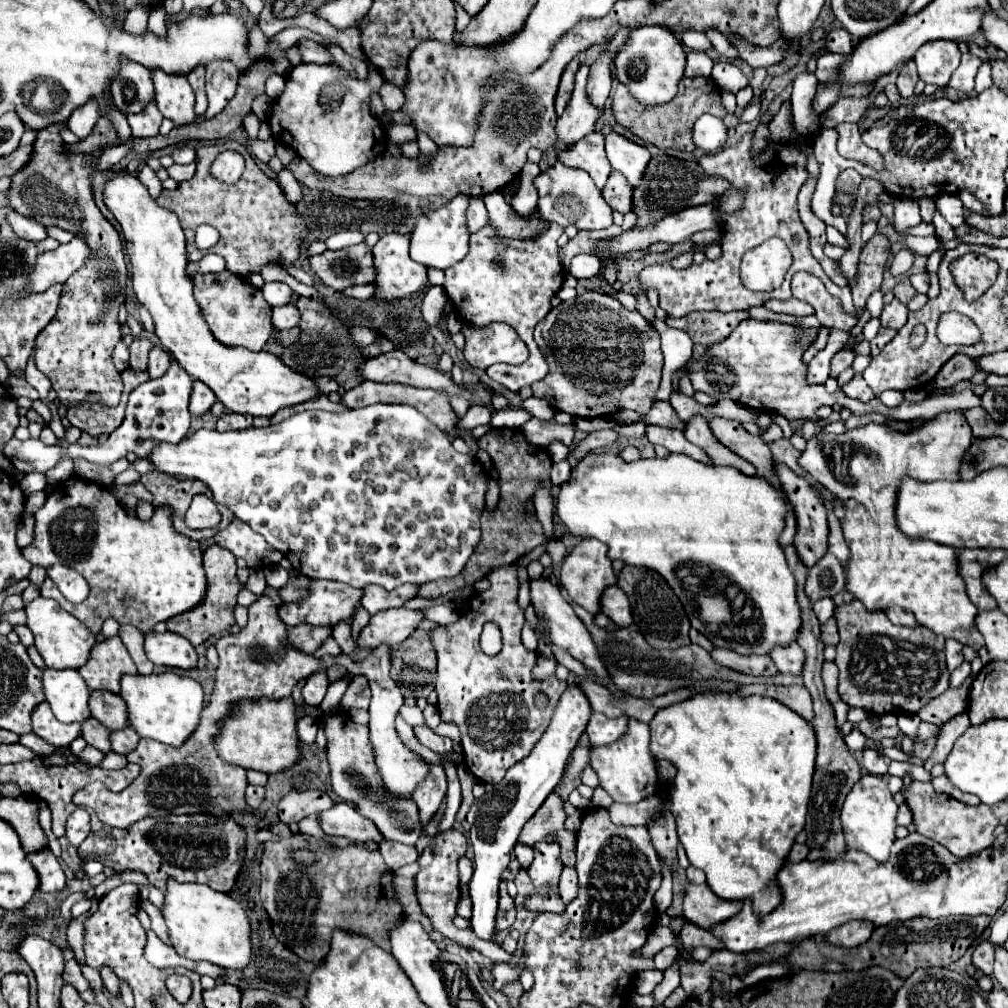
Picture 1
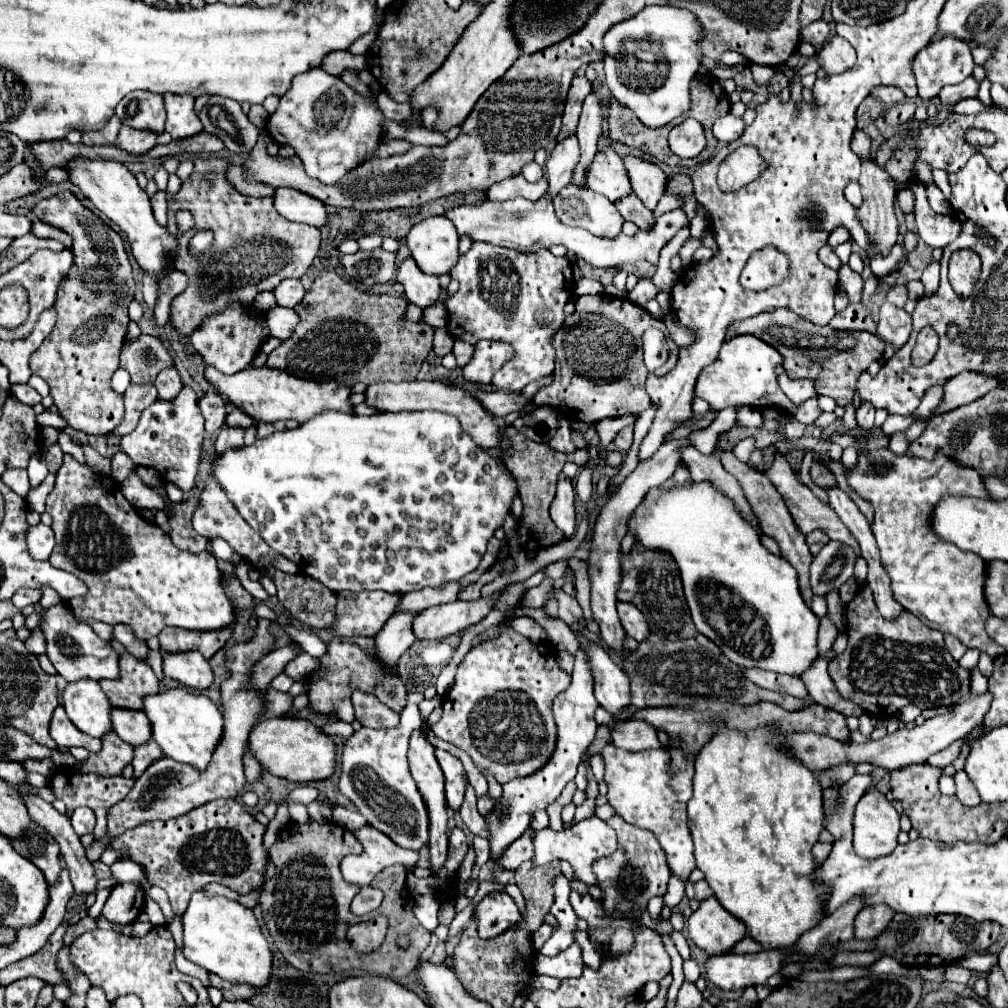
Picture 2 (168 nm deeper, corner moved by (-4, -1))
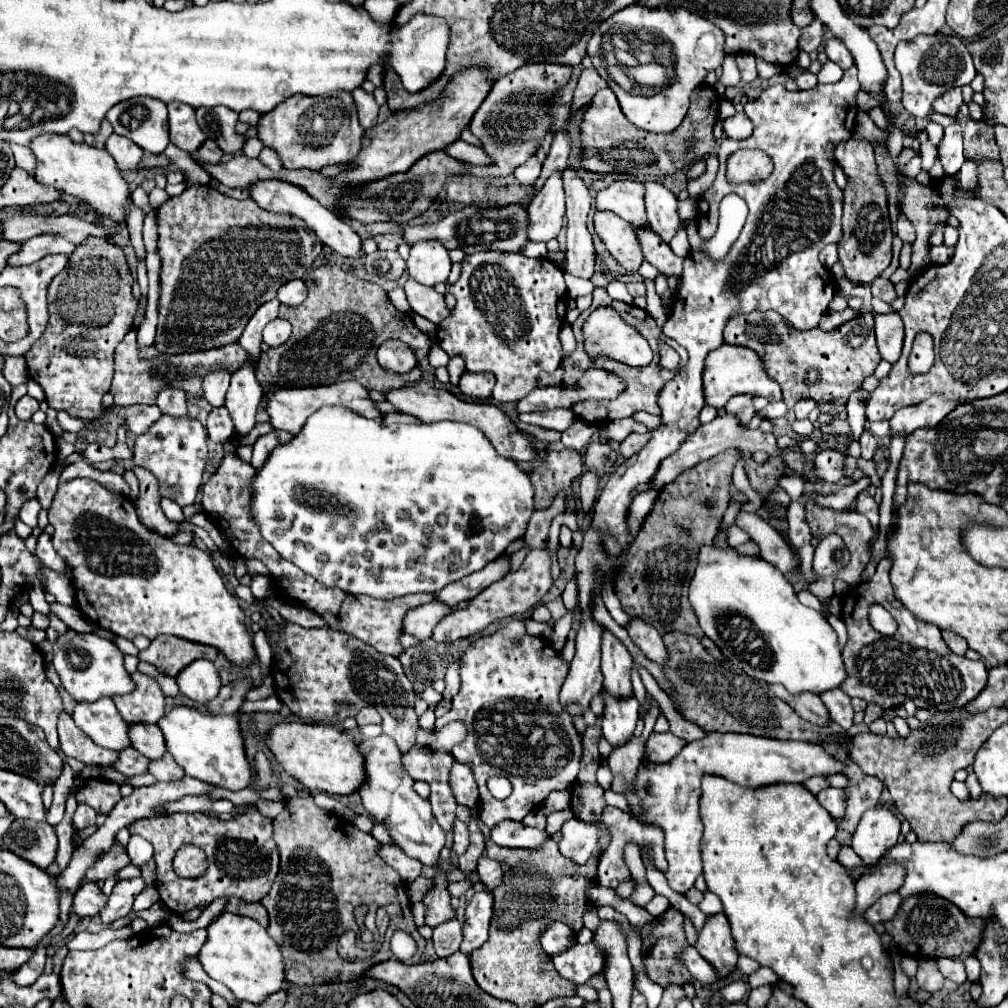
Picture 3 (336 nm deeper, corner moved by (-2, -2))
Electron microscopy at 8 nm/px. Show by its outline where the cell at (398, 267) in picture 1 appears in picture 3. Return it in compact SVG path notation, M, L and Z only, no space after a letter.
M409 277L405 281L405 287L403 289L407 293L407 299L409 299L411 309L417 315L433 321L435 325L439 325L449 315L449 309L445 307L445 301L443 301L443 295L439 295L433 287L421 285L413 277Z

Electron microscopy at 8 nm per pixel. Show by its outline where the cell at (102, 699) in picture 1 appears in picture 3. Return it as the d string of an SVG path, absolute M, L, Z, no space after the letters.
M131 723L129 725L129 741L131 747L135 747L141 755L145 755L147 759L157 759L163 757L165 749L165 739L163 733L157 725L149 725L149 723Z

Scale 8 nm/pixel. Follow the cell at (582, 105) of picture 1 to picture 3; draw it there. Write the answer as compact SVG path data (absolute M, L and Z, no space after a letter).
M561 171L545 181L543 189L529 203L529 241L549 241L561 231L561 221L565 215L565 191Z

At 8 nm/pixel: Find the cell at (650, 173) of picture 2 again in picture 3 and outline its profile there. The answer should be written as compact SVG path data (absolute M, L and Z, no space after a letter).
M647 181L645 185L645 209L651 229L663 237L663 241L671 241L673 235L681 229L681 219L677 215L677 199L675 195L657 181Z

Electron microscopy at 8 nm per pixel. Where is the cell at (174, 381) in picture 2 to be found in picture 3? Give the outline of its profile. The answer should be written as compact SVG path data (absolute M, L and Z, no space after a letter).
M163 389L157 397L157 407L161 409L161 413L167 413L167 415L173 415L173 417L181 417L187 413L187 405L185 405L187 397L181 389Z

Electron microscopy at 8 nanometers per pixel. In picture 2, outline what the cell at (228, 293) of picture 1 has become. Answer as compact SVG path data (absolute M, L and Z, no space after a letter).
M231 306L225 312L207 318L201 324L201 328L193 332L191 342L205 366L213 366L223 374L235 374L247 368L247 364L267 338L269 330L263 316L255 316L253 312L243 312L239 306Z

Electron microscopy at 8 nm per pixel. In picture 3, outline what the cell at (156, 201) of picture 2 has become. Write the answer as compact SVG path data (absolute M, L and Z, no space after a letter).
M153 209L151 213L145 215L145 225L143 225L143 241L149 253L153 253L157 249L157 211Z

